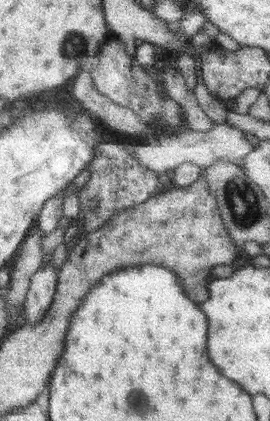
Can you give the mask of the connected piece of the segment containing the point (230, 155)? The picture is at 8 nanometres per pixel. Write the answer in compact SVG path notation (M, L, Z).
M214 123L206 132L196 132L186 129L177 133L164 134L160 132L156 138L156 145L126 145L126 151L145 168L153 172L170 173L182 163L192 163L202 168L217 163L218 161L228 161L240 166L242 158L252 150L252 145L244 137L242 131L229 127L226 123Z

